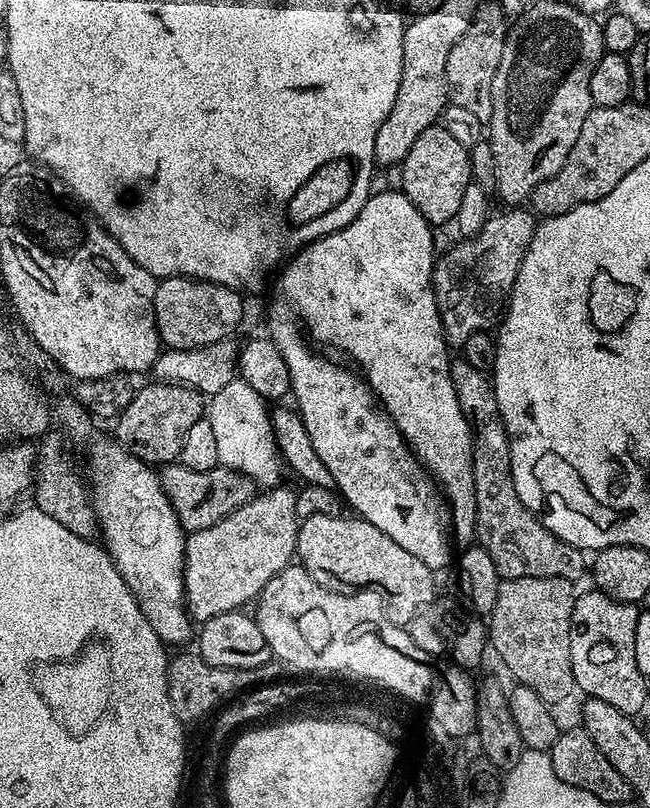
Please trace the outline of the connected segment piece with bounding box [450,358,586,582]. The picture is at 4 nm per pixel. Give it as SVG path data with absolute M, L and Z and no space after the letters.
M463 358L453 359L452 381L454 390L458 394L458 402L464 411L464 417L468 420L468 426L472 429L472 473L474 474L474 494L476 495L476 534L475 539L479 547L485 548L496 567L496 573L501 580L510 578L526 578L527 576L545 576L546 578L566 578L579 581L580 575L586 572L586 556L583 551L566 542L562 542L546 526L542 526L539 518L531 512L518 498L518 490L514 486L512 477L512 463L510 462L510 446L508 435L504 429L504 423L498 410L496 390L492 381L483 371L475 369Z

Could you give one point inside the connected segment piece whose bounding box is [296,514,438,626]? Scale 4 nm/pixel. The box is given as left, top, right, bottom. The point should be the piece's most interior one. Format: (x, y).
(342, 552)

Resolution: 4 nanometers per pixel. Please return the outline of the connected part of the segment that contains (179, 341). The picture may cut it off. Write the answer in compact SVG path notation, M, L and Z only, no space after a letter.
M165 276L154 294L156 329L164 348L190 350L210 346L210 342L227 340L244 316L241 293L214 282L194 280L191 276Z

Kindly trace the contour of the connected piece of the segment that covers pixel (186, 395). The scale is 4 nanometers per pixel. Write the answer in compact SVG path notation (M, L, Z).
M151 383L133 391L130 406L126 406L115 421L114 440L144 464L167 466L179 461L182 438L186 438L186 430L205 415L206 400L201 393L185 384Z

